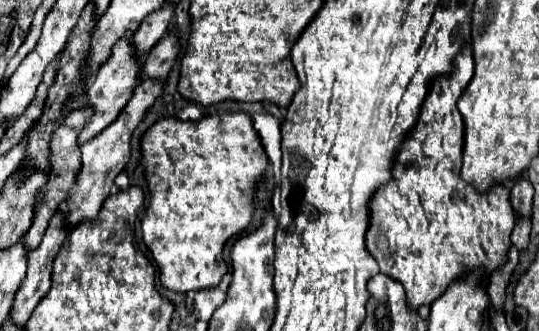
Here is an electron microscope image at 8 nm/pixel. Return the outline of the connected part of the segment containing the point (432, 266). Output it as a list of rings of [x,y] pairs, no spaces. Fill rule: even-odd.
[[[470,45],[464,47],[454,59],[454,71],[448,75],[436,75],[428,89],[428,95],[420,107],[418,123],[404,137],[398,153],[394,155],[392,179],[380,185],[370,199],[370,225],[366,231],[368,253],[376,259],[382,273],[400,281],[406,289],[408,305],[418,309],[420,305],[434,303],[446,287],[466,271],[486,267],[488,273],[498,269],[506,261],[510,247],[510,233],[516,217],[510,205],[506,185],[494,185],[488,191],[478,191],[460,177],[462,149],[464,149],[464,121],[456,109],[456,101],[468,87],[474,75],[474,59]]]

